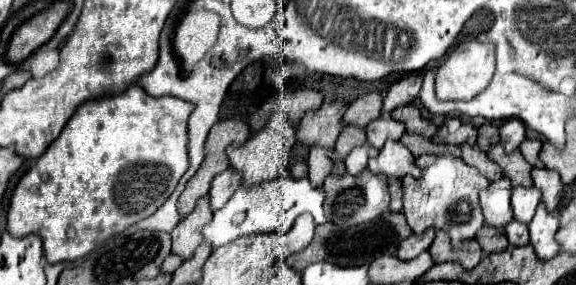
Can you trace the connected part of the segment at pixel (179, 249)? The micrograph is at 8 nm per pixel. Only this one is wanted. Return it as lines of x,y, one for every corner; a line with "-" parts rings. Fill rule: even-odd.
203,196
195,210
185,216
175,228
173,228
173,252
183,256
183,260
191,258
195,248
203,242
203,226
211,220
211,210
209,210
209,196

